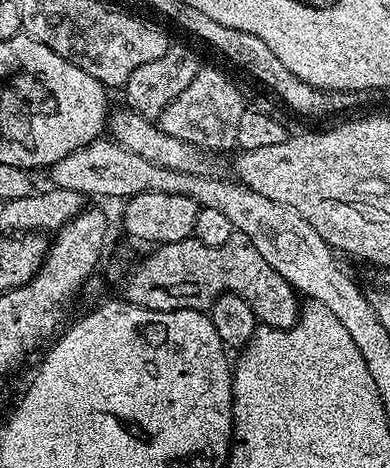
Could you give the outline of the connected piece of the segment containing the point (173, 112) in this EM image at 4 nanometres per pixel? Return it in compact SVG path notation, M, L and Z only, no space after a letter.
M201 67L190 83L171 101L158 118L158 124L166 135L182 139L188 145L202 151L208 149L237 148L238 119L242 119L246 102L240 89L220 69Z

